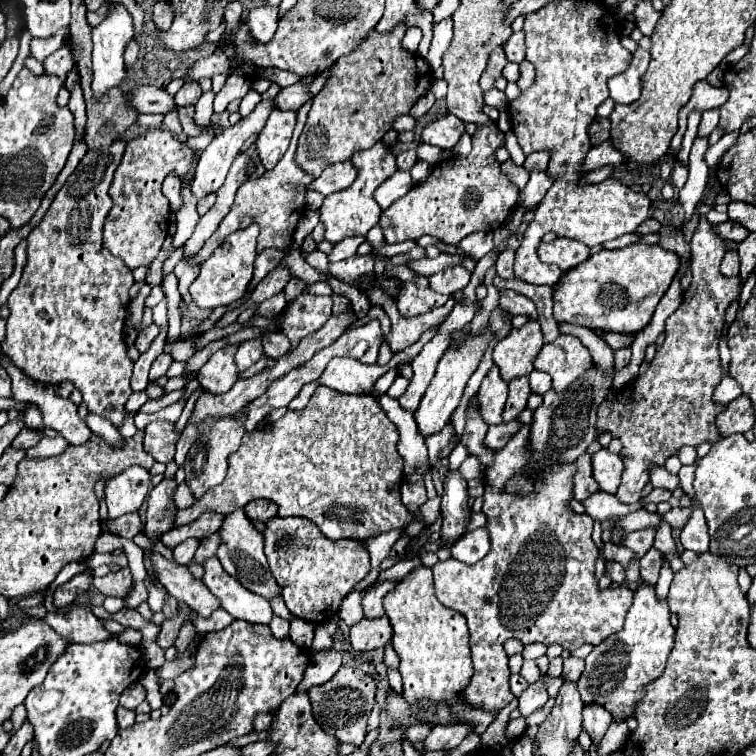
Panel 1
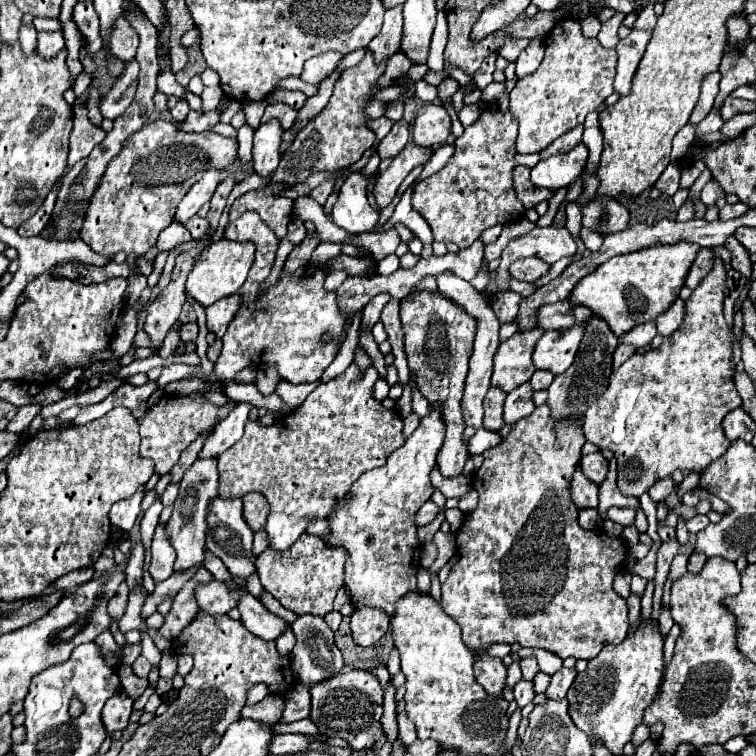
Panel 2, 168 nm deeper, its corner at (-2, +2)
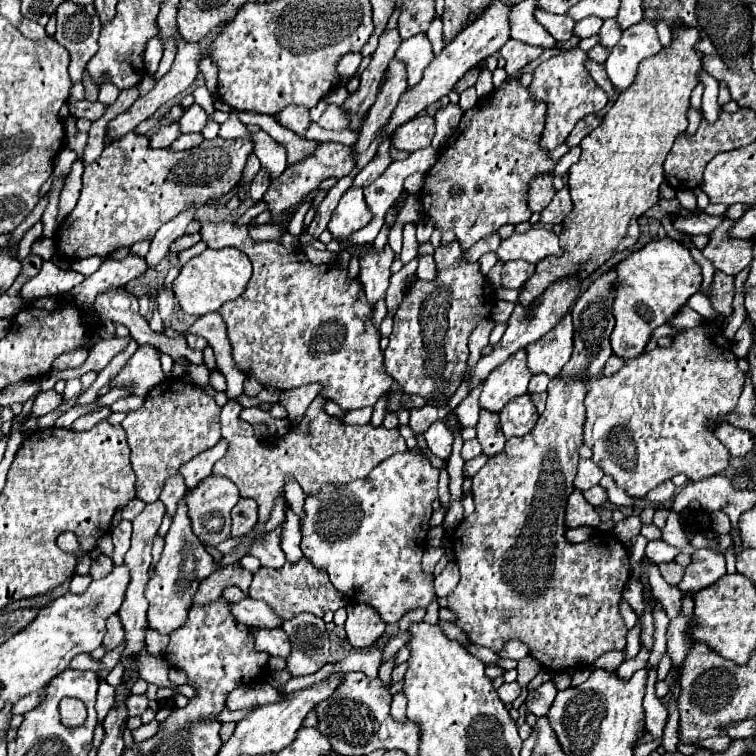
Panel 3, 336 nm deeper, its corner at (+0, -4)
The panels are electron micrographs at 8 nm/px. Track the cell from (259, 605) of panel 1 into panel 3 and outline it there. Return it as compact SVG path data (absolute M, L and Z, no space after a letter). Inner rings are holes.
M254 629L256 635L256 649L266 651L270 657L282 657L288 659L292 645L288 643L288 635L284 635L282 629Z

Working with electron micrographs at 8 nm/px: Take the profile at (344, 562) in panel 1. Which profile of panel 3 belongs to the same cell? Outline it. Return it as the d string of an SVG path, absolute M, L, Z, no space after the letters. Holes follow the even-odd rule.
M304 557L296 565L286 563L280 571L268 571L266 567L262 567L252 579L248 597L266 601L276 611L276 615L282 619L292 619L302 611L322 617L326 611L336 613L338 609L348 605L344 595L340 595L340 591L336 591L336 587L332 587L328 575L324 575L324 571L312 571L312 565Z

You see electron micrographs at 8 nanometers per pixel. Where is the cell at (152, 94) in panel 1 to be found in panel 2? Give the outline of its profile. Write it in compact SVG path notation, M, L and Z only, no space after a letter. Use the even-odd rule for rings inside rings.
M132 59L126 65L124 73L120 75L120 79L116 81L116 85L112 87L112 91L106 97L102 97L102 115L104 117L116 119L134 101L136 87L138 87L139 72L139 63Z

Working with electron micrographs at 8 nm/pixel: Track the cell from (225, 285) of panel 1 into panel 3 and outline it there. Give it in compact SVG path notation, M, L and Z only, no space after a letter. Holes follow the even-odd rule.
M206 249L204 253L192 257L188 263L182 265L178 277L172 283L174 295L178 299L180 309L186 315L206 315L210 311L218 311L226 301L232 301L242 295L248 275L252 275L252 265L248 257L238 249Z

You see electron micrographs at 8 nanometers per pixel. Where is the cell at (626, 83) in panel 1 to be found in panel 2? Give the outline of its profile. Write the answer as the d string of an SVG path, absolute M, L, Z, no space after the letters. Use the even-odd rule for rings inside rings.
M632 29L632 33L616 45L618 51L618 67L614 79L614 91L620 95L628 95L632 89L632 79L638 69L638 63L646 51L650 39L650 31Z

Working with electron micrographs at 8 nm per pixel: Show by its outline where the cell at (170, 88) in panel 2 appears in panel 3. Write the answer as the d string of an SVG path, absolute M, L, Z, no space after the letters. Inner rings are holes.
M186 109L184 115L180 117L178 125L180 125L180 133L196 133L202 131L206 125L208 117L204 113L204 109Z

